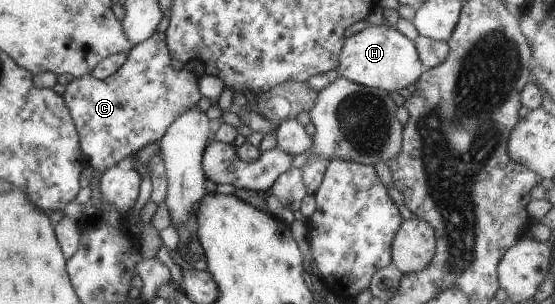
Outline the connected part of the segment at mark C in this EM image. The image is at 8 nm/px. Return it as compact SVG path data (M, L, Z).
M156 31L149 39L135 44L128 51L127 61L113 75L100 80L87 74L66 85L62 96L79 134L86 164L104 172L115 164L129 161L129 157L148 143L159 141L179 115L197 104L202 97L199 92L199 77L183 69L175 71L171 66L171 59L166 34Z

